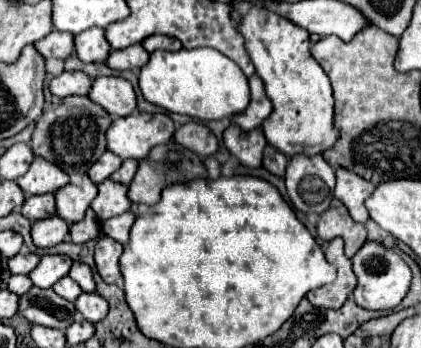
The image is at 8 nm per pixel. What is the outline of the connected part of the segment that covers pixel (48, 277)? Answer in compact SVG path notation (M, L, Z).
M46 254L40 258L36 270L32 270L30 278L38 288L52 288L62 276L70 272L72 260L64 254Z

